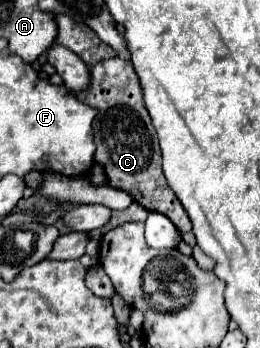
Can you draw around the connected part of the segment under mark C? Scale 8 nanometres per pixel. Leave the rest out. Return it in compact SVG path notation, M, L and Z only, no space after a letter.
M110 58L98 62L96 66L92 66L90 90L78 92L78 98L98 108L98 116L94 118L94 132L96 132L94 160L106 170L108 184L112 188L120 188L128 192L134 198L134 202L142 204L146 210L166 214L182 234L188 232L190 218L164 178L162 154L160 154L156 130L144 106L142 90L136 72L132 70L132 62L122 58Z

